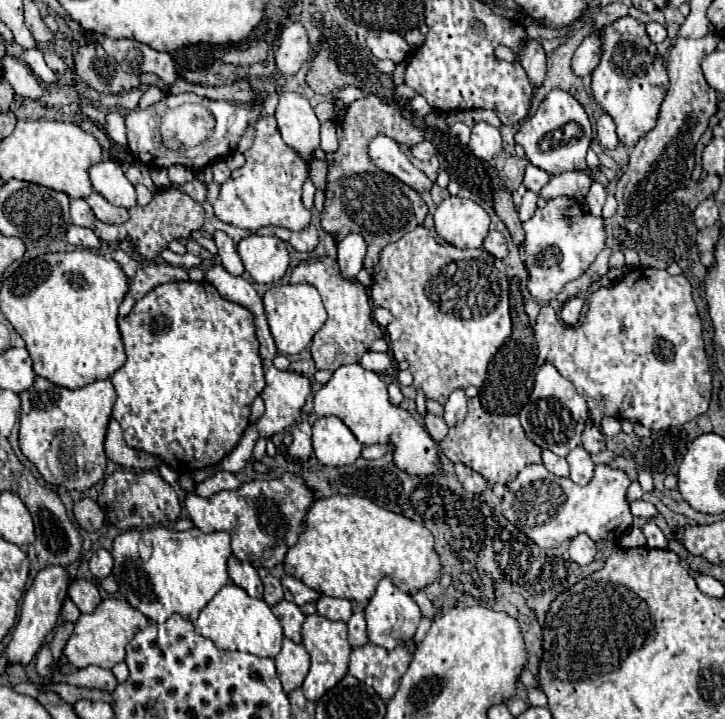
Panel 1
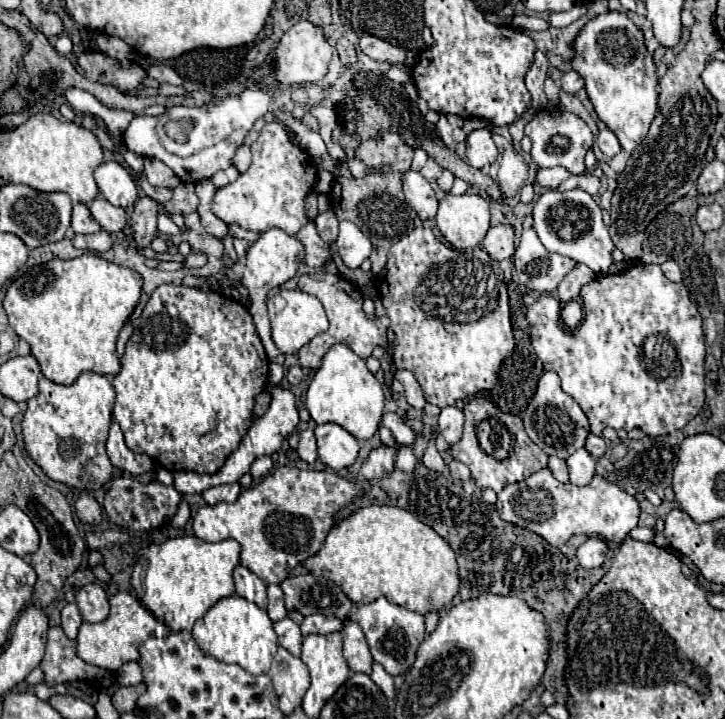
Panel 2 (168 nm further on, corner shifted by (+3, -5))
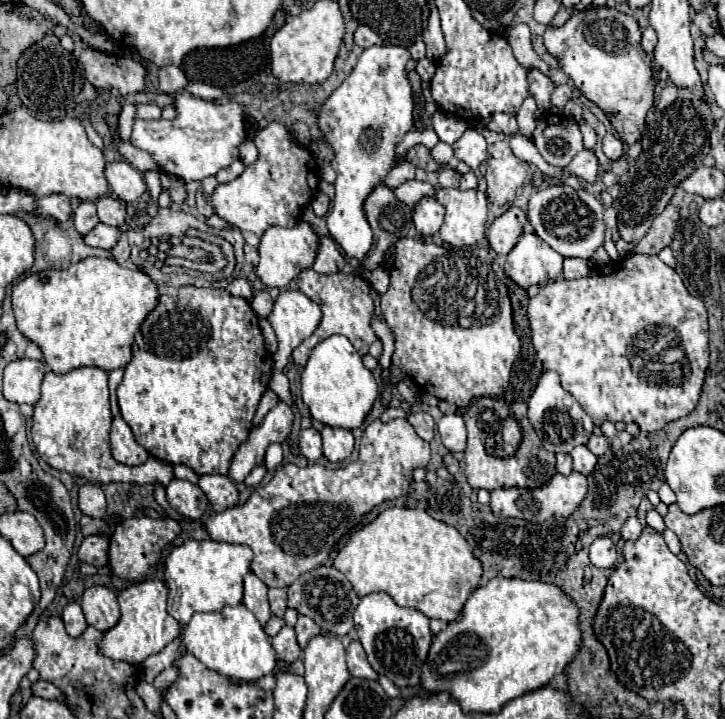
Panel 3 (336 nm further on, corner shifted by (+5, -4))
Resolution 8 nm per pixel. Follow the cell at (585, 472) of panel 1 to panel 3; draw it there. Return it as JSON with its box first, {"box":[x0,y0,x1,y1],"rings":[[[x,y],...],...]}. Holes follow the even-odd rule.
{"box":[572,446,596,474],"rings":[[[576,446],[572,450],[572,460],[574,460],[574,470],[580,474],[590,474],[596,466],[596,456],[586,448],[586,446]]]}

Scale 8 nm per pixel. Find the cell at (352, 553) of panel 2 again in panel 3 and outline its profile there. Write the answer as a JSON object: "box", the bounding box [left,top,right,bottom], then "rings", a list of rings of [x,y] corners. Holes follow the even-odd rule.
{"box":[334,508,482,622],"rings":[[[388,508],[374,522],[358,528],[348,544],[338,552],[334,566],[346,574],[360,598],[372,592],[386,592],[398,606],[420,610],[428,618],[438,618],[444,622],[454,622],[460,618],[464,602],[478,588],[482,578],[482,564],[474,556],[474,548],[466,542],[466,538],[454,526],[440,522],[426,510],[418,508]]]}

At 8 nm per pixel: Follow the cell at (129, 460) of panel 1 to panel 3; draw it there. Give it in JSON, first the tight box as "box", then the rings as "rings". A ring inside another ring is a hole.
{"box":[110,416,148,466],"rings":[[[116,416],[112,422],[110,432],[110,444],[112,444],[112,456],[126,464],[126,466],[138,466],[148,460],[148,452],[136,442],[130,426],[124,422],[122,416]]]}

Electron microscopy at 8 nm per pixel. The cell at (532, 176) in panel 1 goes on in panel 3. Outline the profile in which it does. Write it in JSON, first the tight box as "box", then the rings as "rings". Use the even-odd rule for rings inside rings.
{"box":[564,150,598,184],"rings":[[[582,150],[576,154],[576,158],[568,164],[568,168],[564,168],[566,172],[578,176],[580,180],[592,184],[598,176],[598,158],[594,154],[594,150]]]}

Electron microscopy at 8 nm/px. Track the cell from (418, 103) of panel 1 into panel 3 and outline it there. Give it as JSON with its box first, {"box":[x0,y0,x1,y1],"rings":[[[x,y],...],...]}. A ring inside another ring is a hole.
{"box":[430,110,468,144],"rings":[[[442,110],[436,112],[436,114],[430,118],[430,122],[432,122],[432,128],[436,130],[438,138],[440,138],[442,142],[446,142],[446,144],[454,144],[454,142],[464,134],[464,130],[468,128],[464,120],[454,118],[452,114],[442,112]]]}

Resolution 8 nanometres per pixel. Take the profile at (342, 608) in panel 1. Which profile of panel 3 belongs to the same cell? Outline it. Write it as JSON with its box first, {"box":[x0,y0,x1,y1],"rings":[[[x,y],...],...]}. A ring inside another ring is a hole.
{"box":[294,616,322,650],"rings":[[[298,616],[298,622],[296,622],[294,630],[296,630],[296,638],[298,638],[298,644],[300,644],[302,650],[306,648],[310,638],[322,634],[320,626],[316,626],[316,622],[312,622],[312,618],[308,618],[308,616]]]}

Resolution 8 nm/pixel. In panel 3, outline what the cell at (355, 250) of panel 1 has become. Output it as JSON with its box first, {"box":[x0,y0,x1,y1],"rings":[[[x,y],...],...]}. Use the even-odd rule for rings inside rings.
{"box":[318,44,414,260],"rings":[[[374,44],[366,48],[350,76],[318,108],[318,128],[334,152],[330,164],[338,174],[334,182],[336,198],[326,222],[330,236],[350,258],[362,260],[372,246],[364,200],[394,168],[396,146],[414,126],[414,98],[406,70],[410,58],[408,48],[402,46]]]}

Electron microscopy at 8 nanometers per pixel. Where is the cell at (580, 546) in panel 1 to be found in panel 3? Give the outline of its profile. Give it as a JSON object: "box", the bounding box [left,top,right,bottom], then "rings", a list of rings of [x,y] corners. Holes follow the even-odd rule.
{"box":[590,536,616,568],"rings":[[[608,536],[598,538],[590,546],[590,562],[598,568],[612,568],[616,564],[616,544]]]}

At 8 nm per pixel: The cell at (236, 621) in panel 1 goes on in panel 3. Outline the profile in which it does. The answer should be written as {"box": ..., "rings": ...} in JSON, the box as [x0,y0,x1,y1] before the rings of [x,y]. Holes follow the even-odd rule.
{"box":[182,606,276,680],"rings":[[[226,606],[224,610],[218,610],[218,626],[199,626],[197,616],[194,613],[188,626],[182,632],[182,642],[186,646],[186,652],[196,656],[206,668],[240,680],[258,680],[266,674],[270,674],[276,666],[276,656],[272,654],[272,646],[268,640],[268,634],[262,630],[260,622],[256,622],[256,616],[244,606]]]}

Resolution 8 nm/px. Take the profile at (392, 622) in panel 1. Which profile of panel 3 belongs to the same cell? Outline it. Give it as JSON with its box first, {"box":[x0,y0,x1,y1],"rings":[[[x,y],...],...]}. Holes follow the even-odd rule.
{"box":[354,592,432,688],"rings":[[[374,592],[360,598],[360,604],[354,612],[354,628],[358,640],[368,656],[370,666],[390,678],[398,688],[416,688],[420,686],[422,666],[428,658],[428,648],[432,644],[430,618],[414,608],[398,606],[386,592]]]}

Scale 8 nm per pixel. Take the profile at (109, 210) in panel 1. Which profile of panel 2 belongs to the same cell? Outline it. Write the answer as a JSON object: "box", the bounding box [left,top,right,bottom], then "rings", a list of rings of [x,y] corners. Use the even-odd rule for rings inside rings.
{"box":[88,197,128,233],"rings":[[[96,197],[96,199],[88,205],[88,209],[90,209],[92,217],[100,223],[100,227],[102,227],[104,231],[108,231],[108,233],[118,233],[118,231],[122,231],[122,229],[126,227],[126,223],[128,223],[128,213],[126,213],[126,209],[114,207],[114,205],[110,205],[106,199],[102,199],[102,197]]]}

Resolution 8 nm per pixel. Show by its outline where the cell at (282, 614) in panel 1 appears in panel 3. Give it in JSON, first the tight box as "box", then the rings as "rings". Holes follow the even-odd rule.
{"box":[270,626,300,664],"rings":[[[284,626],[272,640],[270,640],[274,652],[276,652],[276,660],[280,662],[286,662],[286,664],[292,664],[296,658],[300,658],[300,646],[296,642],[296,634],[294,634],[294,628],[290,626]]]}

